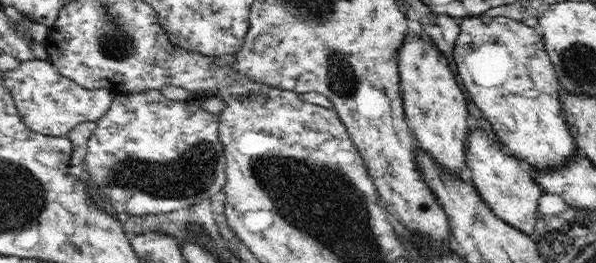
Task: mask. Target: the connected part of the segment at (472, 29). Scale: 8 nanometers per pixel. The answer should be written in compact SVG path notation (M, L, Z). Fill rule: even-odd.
M505 16L465 17L459 24L460 34L453 47L453 57L458 73L469 91L471 99L492 125L499 144L516 157L520 157L526 167L533 169L559 169L563 167L575 151L579 151L573 134L561 110L560 81L556 77L554 65L546 52L544 39L535 30L520 20Z

